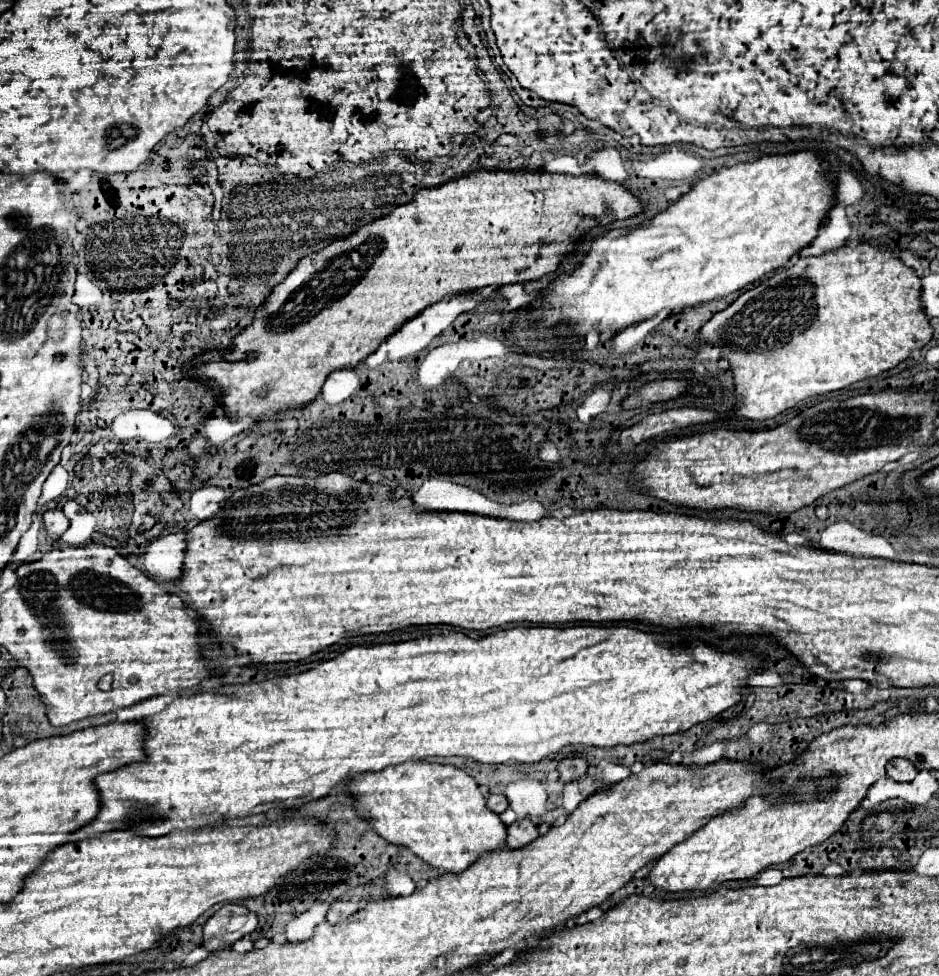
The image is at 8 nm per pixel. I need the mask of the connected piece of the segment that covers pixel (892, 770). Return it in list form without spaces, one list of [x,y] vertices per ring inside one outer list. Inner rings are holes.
[[[892,759],[886,765],[886,775],[894,781],[912,781],[916,777],[916,773],[918,773],[918,769],[906,759]]]

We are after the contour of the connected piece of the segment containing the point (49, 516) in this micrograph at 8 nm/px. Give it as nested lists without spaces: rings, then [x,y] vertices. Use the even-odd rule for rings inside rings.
[[[52,509],[52,511],[46,511],[44,515],[44,527],[50,535],[54,537],[60,537],[66,529],[68,529],[68,519],[64,517],[64,513],[60,509]]]

